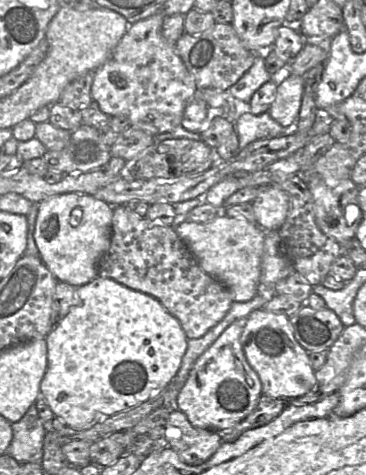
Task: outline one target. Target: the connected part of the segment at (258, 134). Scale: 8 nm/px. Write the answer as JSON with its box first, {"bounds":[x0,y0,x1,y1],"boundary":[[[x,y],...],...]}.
{"bounds":[235,111,293,152],"boundary":[[[268,111],[258,115],[245,112],[235,121],[235,130],[239,137],[240,152],[252,141],[281,137],[293,132],[292,128],[275,121]]]}

